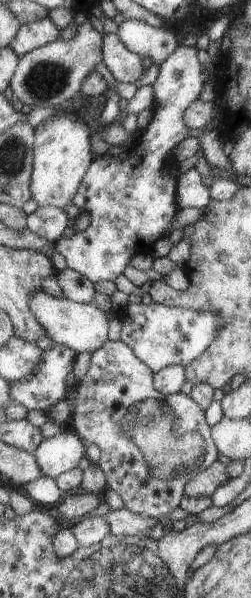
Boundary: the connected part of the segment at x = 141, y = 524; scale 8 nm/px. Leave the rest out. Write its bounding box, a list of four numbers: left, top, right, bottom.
[104,508,160,538]

